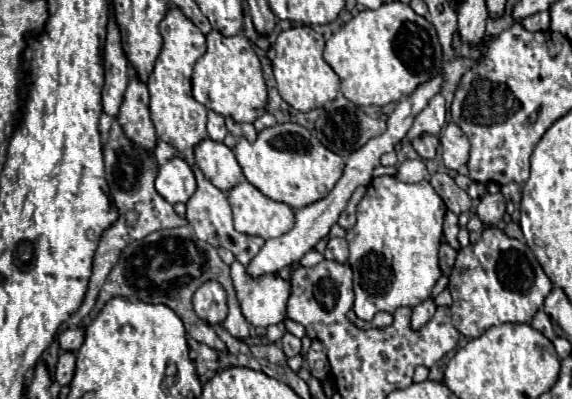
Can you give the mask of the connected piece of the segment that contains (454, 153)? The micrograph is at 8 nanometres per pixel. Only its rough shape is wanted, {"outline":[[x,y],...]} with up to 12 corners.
{"outline":[[458,125],[440,133],[444,165],[458,169],[468,161],[470,143]]}

